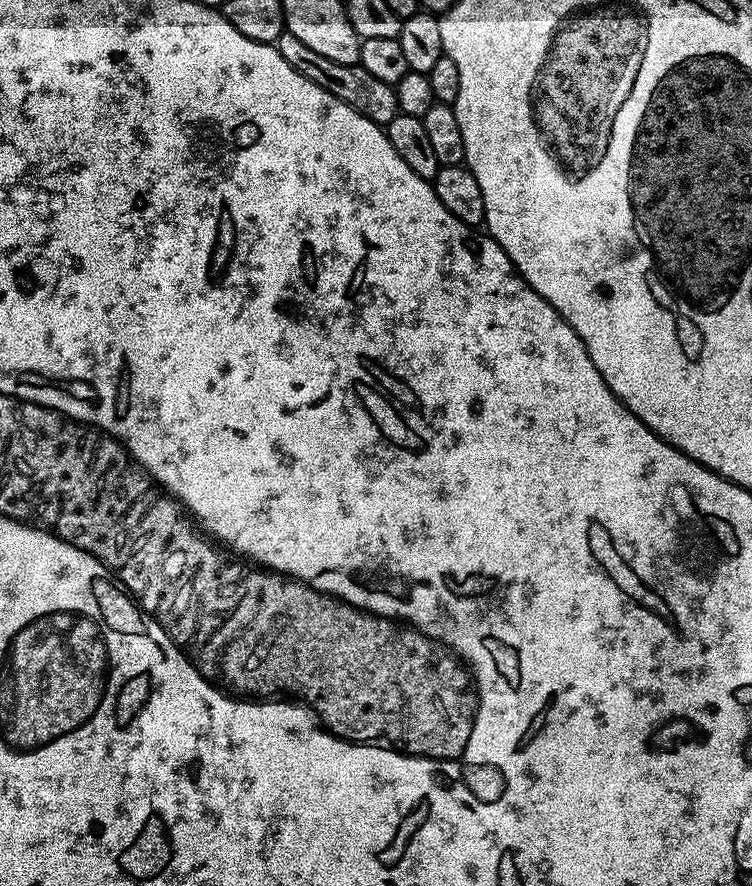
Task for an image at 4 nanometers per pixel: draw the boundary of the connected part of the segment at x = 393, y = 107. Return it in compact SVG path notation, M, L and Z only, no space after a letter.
M286 30L277 38L275 46L282 54L282 58L286 58L286 62L290 62L290 66L294 66L298 74L302 74L302 78L310 78L310 82L322 86L322 90L330 90L334 98L342 98L342 102L354 106L354 110L358 110L374 123L386 126L395 116L400 115L395 87L382 82L379 78L374 78L374 74L367 72L359 63L342 66L330 58L325 58L323 54L310 50L306 42L298 42L298 38L294 38L294 34Z

